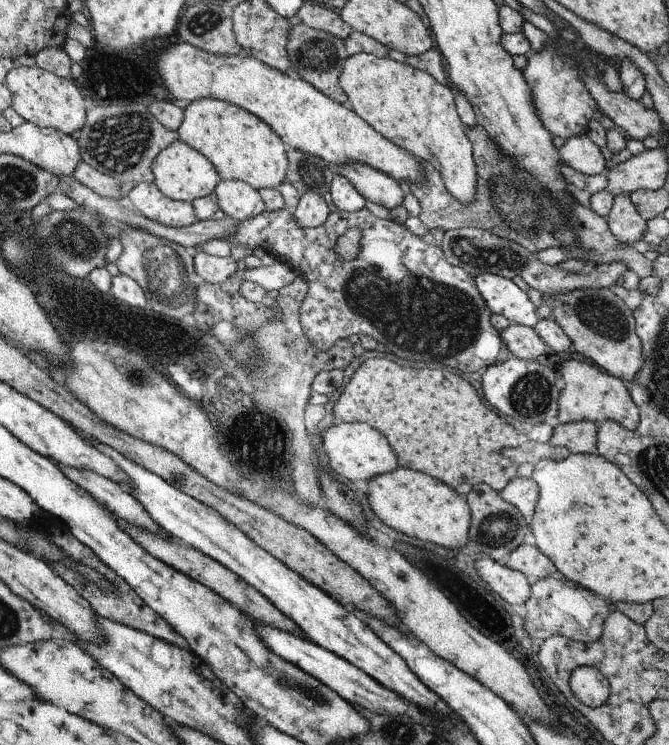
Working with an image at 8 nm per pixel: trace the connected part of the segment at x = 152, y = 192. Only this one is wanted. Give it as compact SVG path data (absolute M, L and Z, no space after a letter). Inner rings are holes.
M141 182L138 183L134 188L127 194L132 202L132 206L136 210L140 210L142 216L147 219L159 222L160 224L168 227L188 227L190 224L196 223L196 216L194 214L195 208L192 208L190 202L175 201L167 196L155 185L153 182Z

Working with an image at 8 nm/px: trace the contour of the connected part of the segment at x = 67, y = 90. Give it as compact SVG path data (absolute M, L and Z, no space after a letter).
M37 66L12 68L6 76L5 86L12 94L11 108L16 110L24 121L40 127L54 128L66 135L74 134L77 130L80 131L84 128L84 124L86 124L84 122L86 120L84 98L78 92L78 88L72 82L68 82L66 78Z

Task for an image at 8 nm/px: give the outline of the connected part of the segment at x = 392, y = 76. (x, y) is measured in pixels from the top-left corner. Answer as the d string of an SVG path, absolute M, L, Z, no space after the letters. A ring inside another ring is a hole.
M359 53L346 58L339 84L351 110L378 134L435 169L454 200L465 207L476 198L476 164L456 109L454 89L440 84L428 72L392 58Z

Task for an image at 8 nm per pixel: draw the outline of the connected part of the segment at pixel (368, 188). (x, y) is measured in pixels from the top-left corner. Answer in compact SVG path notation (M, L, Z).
M352 162L338 166L338 173L344 174L367 202L378 204L391 211L402 206L404 202L406 194L400 184L380 170Z

